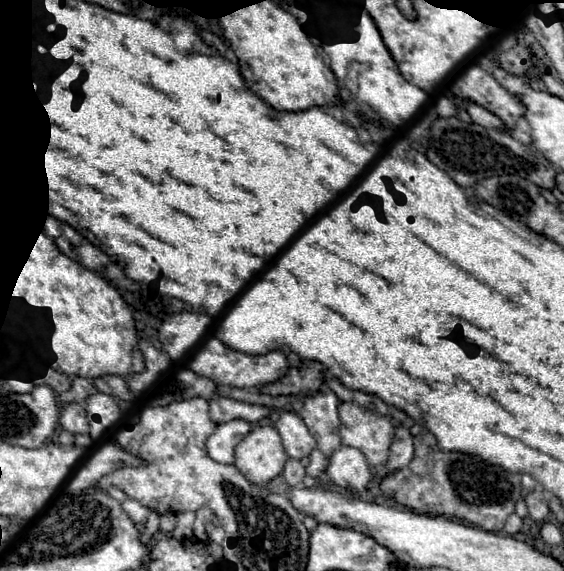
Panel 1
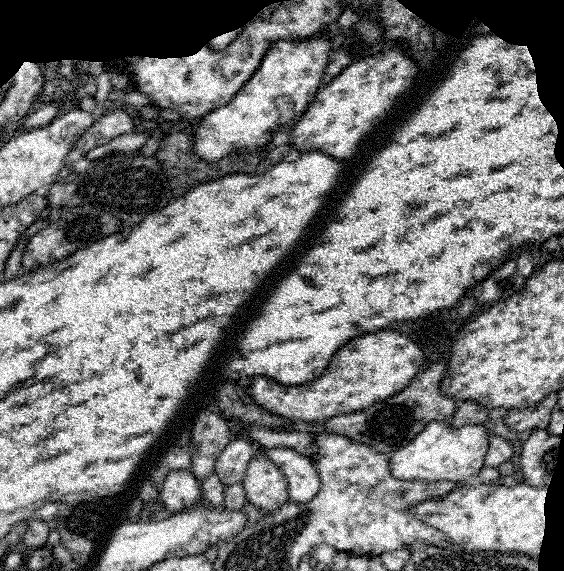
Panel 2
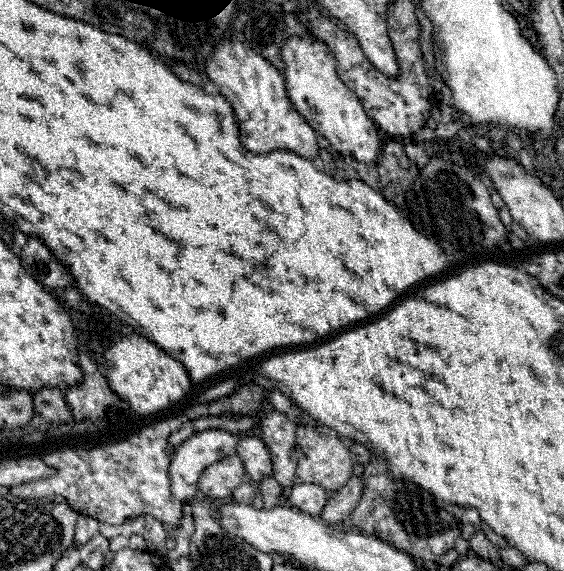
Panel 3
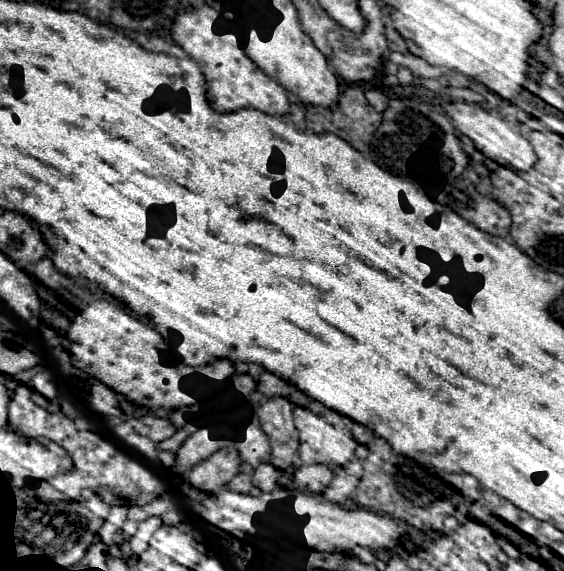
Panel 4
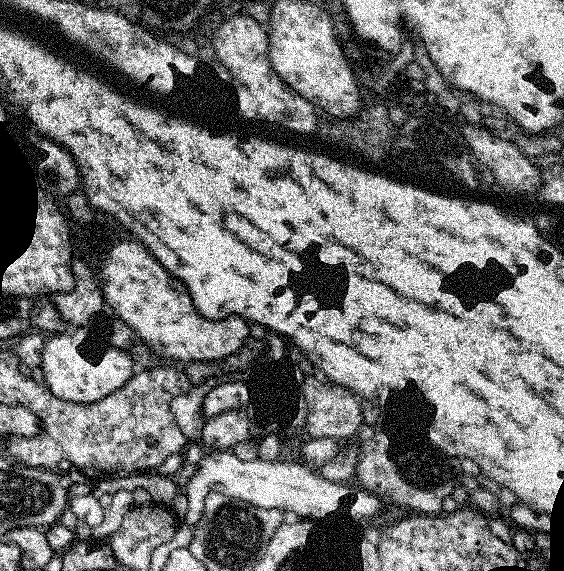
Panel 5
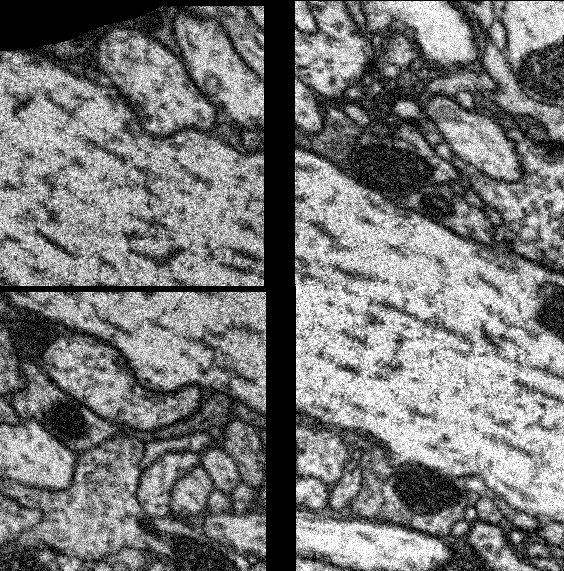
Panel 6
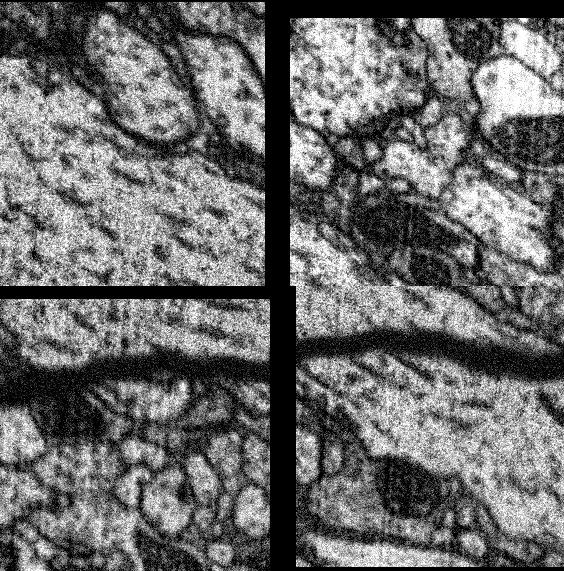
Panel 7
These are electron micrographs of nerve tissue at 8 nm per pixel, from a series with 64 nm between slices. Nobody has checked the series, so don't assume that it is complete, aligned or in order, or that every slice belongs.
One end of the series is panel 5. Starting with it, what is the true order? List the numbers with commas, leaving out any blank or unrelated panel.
5, 4, 3, 6, 2, 1, 7

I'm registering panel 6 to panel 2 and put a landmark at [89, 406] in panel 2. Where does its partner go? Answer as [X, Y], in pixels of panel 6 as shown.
[445, 375]

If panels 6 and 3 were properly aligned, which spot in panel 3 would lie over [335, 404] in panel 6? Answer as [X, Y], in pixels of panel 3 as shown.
[346, 411]

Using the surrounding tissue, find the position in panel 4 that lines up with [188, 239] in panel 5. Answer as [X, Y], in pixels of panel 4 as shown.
[158, 291]

